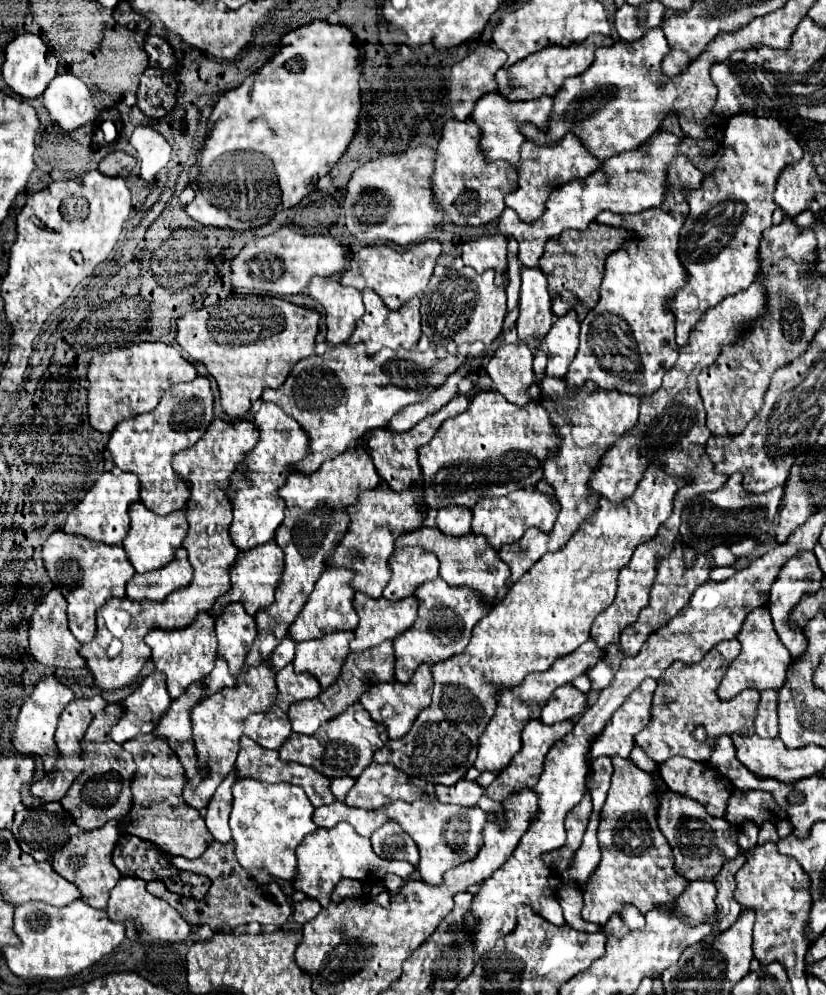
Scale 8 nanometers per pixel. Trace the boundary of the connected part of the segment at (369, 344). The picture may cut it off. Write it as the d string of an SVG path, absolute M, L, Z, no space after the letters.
M365 288L363 290L363 304L365 304L365 314L357 320L355 324L355 330L351 334L351 338L347 340L347 344L365 344L365 352L367 356L375 356L381 348L393 348L397 350L399 346L401 348L413 348L419 338L421 338L421 314L419 314L419 298L413 298L411 302L407 302L405 306L401 306L399 310L391 312L387 310L387 306L381 302L381 298Z

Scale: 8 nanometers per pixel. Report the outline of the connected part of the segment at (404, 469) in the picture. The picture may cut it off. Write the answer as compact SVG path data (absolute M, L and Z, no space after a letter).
M463 396L451 400L445 408L441 408L439 412L423 418L413 430L404 432L401 434L389 434L385 432L385 428L378 428L370 430L366 433L366 444L364 444L364 436L360 443L368 450L373 463L379 470L379 476L389 484L389 488L393 488L395 492L401 492L401 488L409 488L409 484L421 484L421 468L419 468L419 462L417 462L417 448L423 446L423 444L429 444L429 440L433 438L433 434L437 432L437 428L443 424L445 418L453 418L453 416L459 416L461 412L465 412L467 408L467 400Z

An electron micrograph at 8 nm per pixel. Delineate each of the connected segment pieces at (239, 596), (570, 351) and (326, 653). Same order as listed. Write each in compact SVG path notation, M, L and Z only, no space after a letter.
M273 540L269 544L261 544L261 546L253 548L251 552L241 552L241 556L237 556L237 564L233 566L233 572L229 574L229 576L233 576L233 580L231 580L233 588L225 596L219 596L217 604L213 604L215 608L211 608L211 616L215 618L215 614L221 612L221 608L229 602L241 602L245 606L245 610L249 612L249 616L255 616L257 610L261 610L273 602L273 594L275 594L281 574L283 574L283 552Z
M567 312L565 316L553 322L547 338L547 376L565 376L569 364L573 362L579 346L579 320L575 312Z
M333 632L321 640L297 644L293 666L297 672L309 672L321 684L321 690L331 686L341 674L341 664L349 654L349 632Z

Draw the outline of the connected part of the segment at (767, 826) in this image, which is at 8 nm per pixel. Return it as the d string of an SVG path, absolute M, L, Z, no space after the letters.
M765 822L763 826L761 826L761 830L759 830L759 844L763 844L763 842L777 842L779 840L779 836L777 836L777 828L775 828L775 824L773 822Z

